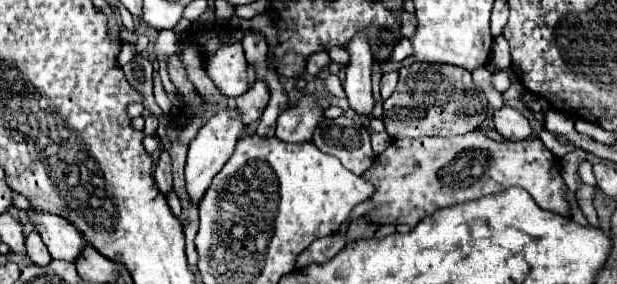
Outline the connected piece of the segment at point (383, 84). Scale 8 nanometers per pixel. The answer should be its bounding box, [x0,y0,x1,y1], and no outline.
[380,72,398,98]

